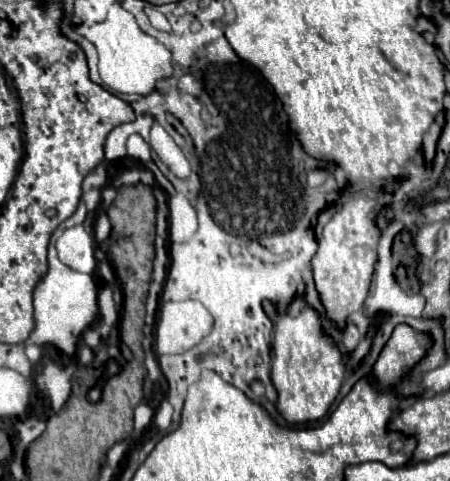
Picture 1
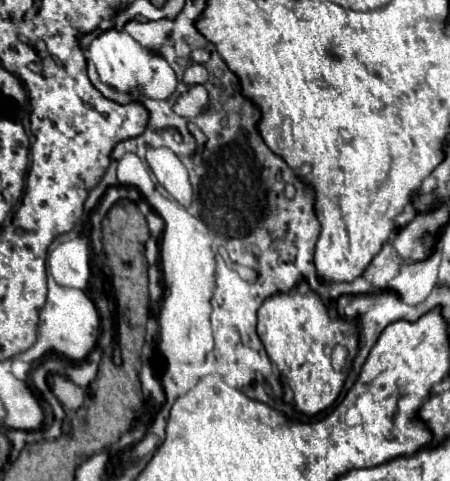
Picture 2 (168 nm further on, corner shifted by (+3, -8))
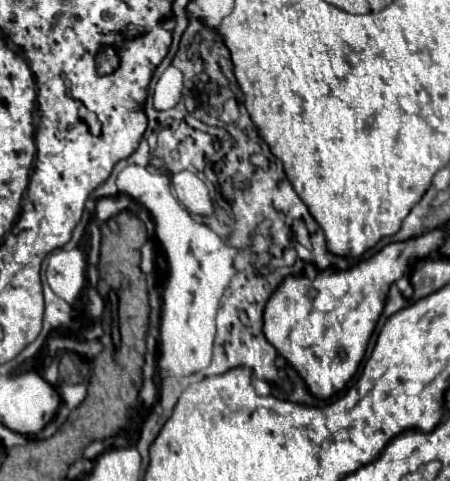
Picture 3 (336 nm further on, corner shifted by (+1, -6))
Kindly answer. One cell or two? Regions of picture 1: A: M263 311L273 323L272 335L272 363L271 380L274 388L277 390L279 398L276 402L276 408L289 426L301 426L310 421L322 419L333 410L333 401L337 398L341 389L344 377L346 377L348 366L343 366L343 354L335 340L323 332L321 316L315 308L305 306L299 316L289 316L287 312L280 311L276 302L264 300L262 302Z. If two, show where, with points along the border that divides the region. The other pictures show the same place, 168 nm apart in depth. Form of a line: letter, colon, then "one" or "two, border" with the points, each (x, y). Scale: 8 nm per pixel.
A: one

